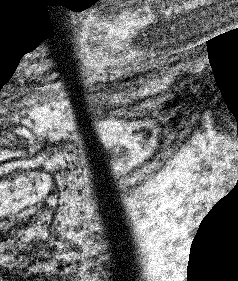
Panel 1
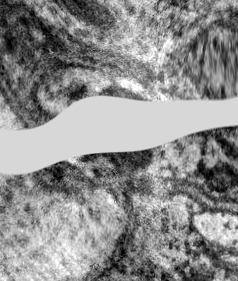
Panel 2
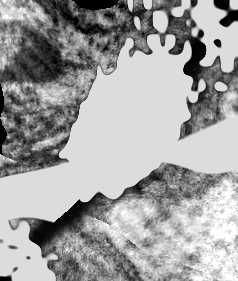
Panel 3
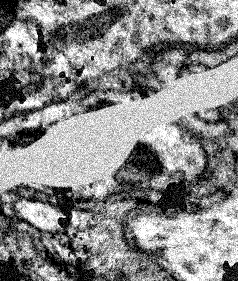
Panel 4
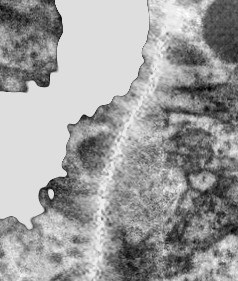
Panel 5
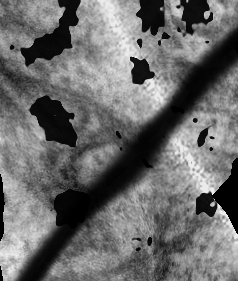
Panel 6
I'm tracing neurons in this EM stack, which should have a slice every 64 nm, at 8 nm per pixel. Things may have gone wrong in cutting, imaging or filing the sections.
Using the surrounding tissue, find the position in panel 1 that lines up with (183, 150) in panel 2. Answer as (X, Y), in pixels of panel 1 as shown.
(50, 120)

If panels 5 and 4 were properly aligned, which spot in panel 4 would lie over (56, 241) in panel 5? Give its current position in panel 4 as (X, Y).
(185, 243)

